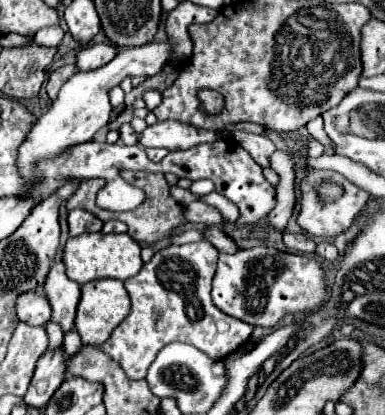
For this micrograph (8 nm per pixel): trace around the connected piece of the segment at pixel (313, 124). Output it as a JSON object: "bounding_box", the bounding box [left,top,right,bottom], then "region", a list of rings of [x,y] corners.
{"bounding_box":[306,116,334,149],"region":[[[318,116],[315,119],[311,120],[306,128],[311,136],[313,136],[317,141],[323,144],[326,147],[334,149],[334,144],[327,136],[323,128],[323,119],[322,116]]]}

